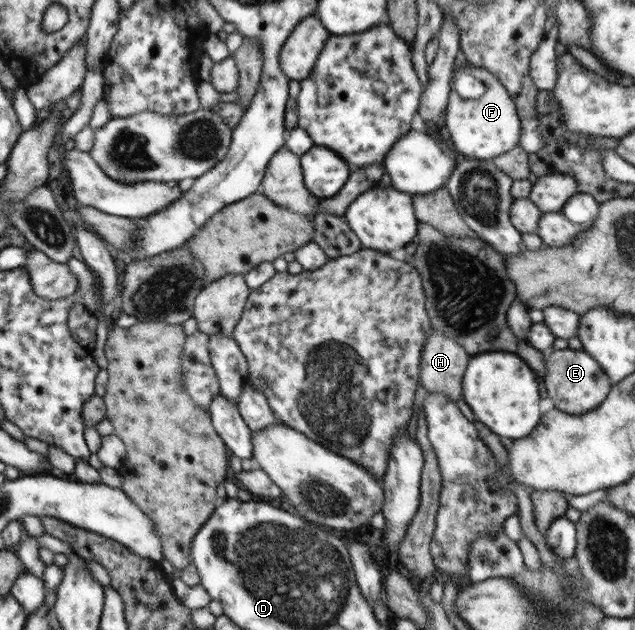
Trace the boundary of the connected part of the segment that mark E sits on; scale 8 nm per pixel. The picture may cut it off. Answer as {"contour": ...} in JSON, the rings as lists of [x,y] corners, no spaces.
{"contour":[[[565,348],[552,349],[546,358],[546,370],[543,377],[548,397],[553,399],[555,408],[565,413],[587,413],[601,405],[611,391],[612,383],[604,369],[583,350]]]}

